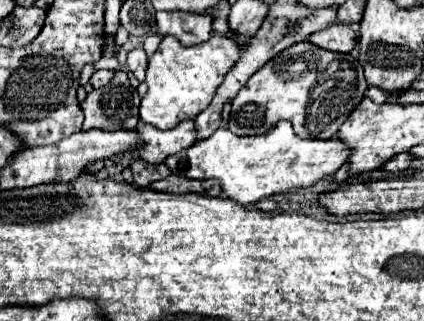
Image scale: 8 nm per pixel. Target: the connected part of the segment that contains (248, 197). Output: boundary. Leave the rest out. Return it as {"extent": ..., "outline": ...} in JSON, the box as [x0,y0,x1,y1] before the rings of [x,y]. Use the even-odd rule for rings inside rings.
{"extent":[164,121,352,207],"outline":[[[280,121],[268,133],[254,137],[238,137],[228,129],[220,127],[214,135],[204,141],[196,141],[192,147],[168,157],[164,165],[174,173],[188,179],[220,179],[222,191],[250,207],[252,203],[286,193],[290,189],[310,187],[326,175],[334,175],[350,157],[352,147],[346,145],[340,137],[332,139],[302,139],[294,133],[288,121]]]}

